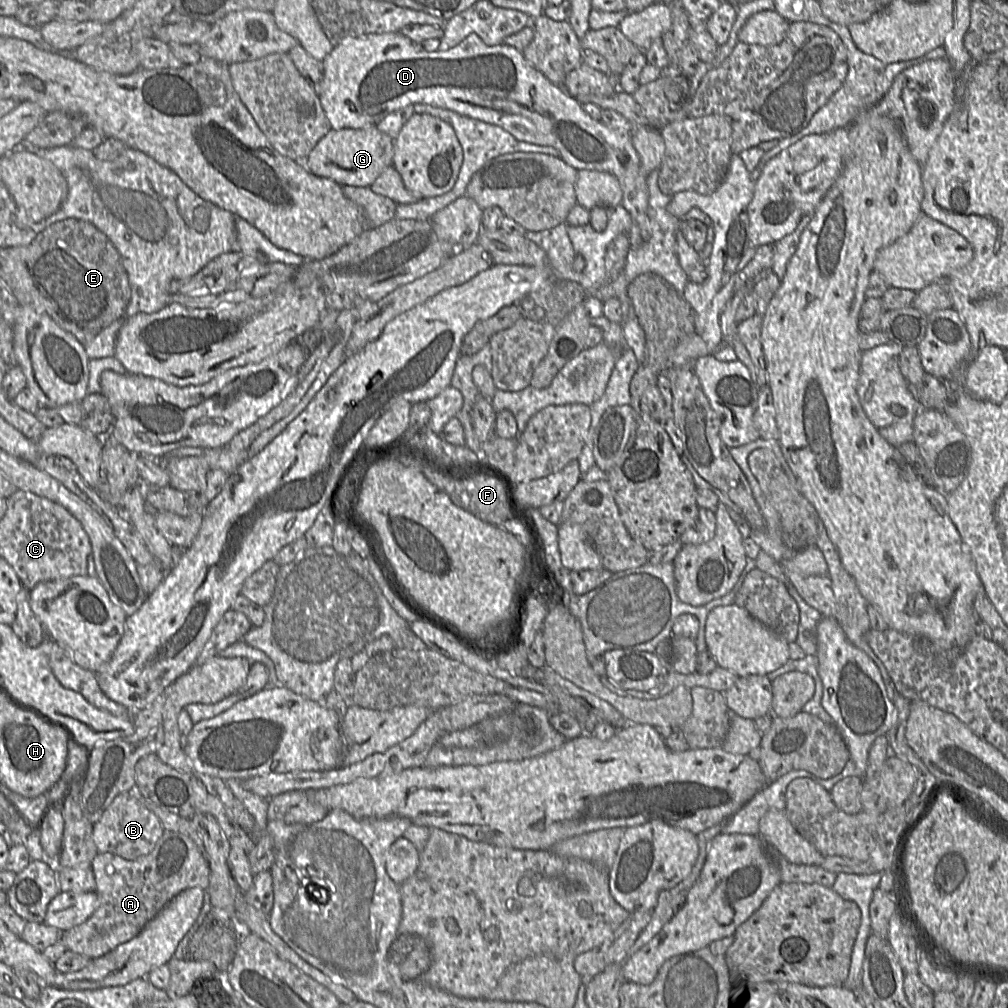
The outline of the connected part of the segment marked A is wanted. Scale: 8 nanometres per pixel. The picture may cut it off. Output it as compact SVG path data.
M167 830L164 831L154 849L146 856L136 860L127 860L111 853L99 853L93 859L91 869L97 885L98 907L85 922L61 932L59 939L68 950L91 959L101 957L137 936L181 891L193 887L206 890L210 883L209 862L195 842L183 833Z

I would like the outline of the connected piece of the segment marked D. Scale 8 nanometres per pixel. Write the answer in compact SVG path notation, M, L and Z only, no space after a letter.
M401 32L383 33L383 34L370 34L360 38L349 39L345 42L334 46L330 54L325 57L322 61L323 64L323 78L319 86L319 100L324 113L329 121L331 129L340 130L345 128L351 129L362 129L370 125L376 125L388 114L404 108L408 105L425 104L437 108L447 109L454 111L460 115L467 116L473 119L481 120L483 122L499 126L512 134L517 140L525 141L528 143L551 146L559 152L559 157L568 165L572 166L576 170L597 170L602 172L608 172L614 175L622 189L623 196L621 205L630 213L632 219L632 226L628 232L628 238L630 246L638 247L644 240L641 236L641 230L636 224L635 220L640 214L647 214L648 208L648 188L647 180L643 171L641 170L640 158L635 150L629 131L616 131L604 125L601 121L592 119L582 108L582 104L570 96L563 86L558 86L551 83L542 73L535 70L524 58L521 52L516 50L514 47L507 46L504 44L497 46L487 46L476 34L468 35L460 44L457 46L444 51L425 52L414 47L413 42Z

